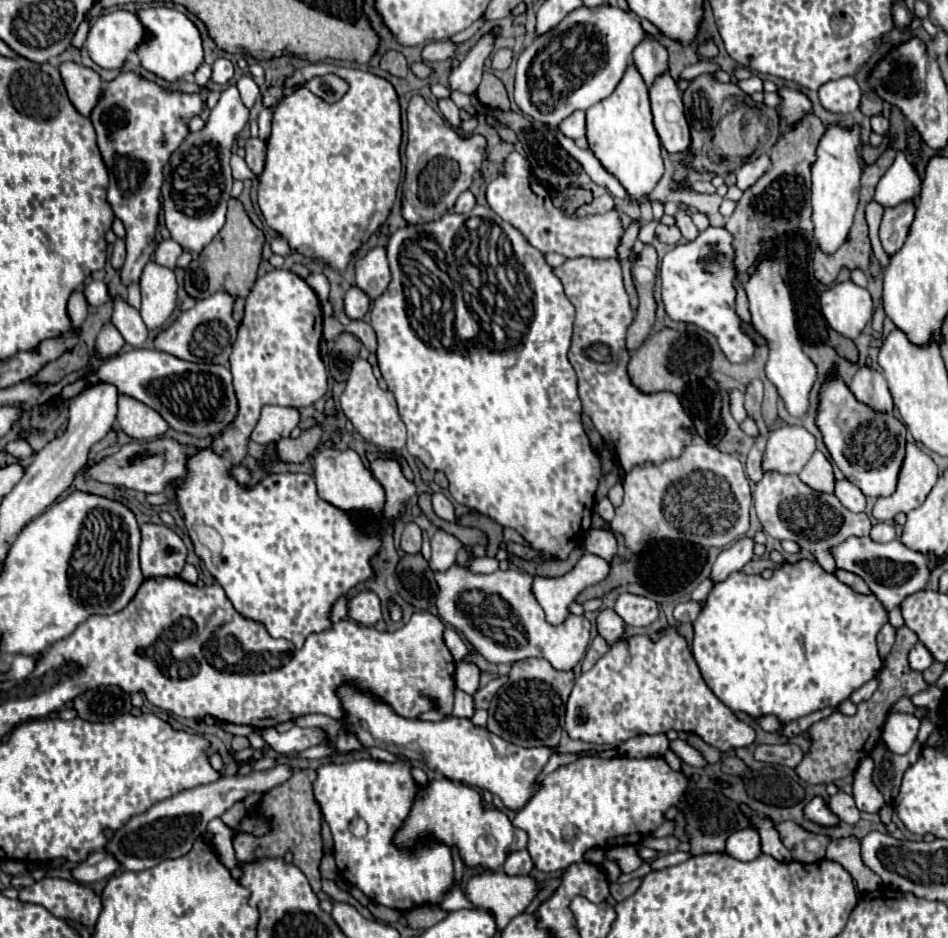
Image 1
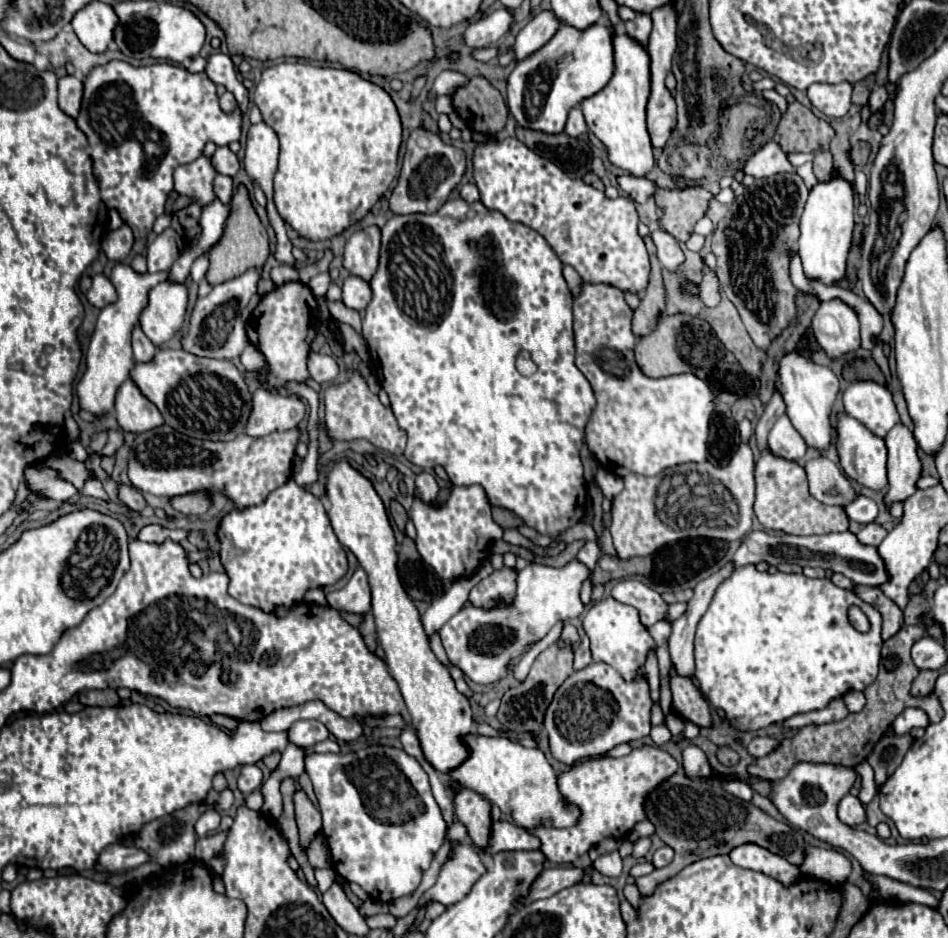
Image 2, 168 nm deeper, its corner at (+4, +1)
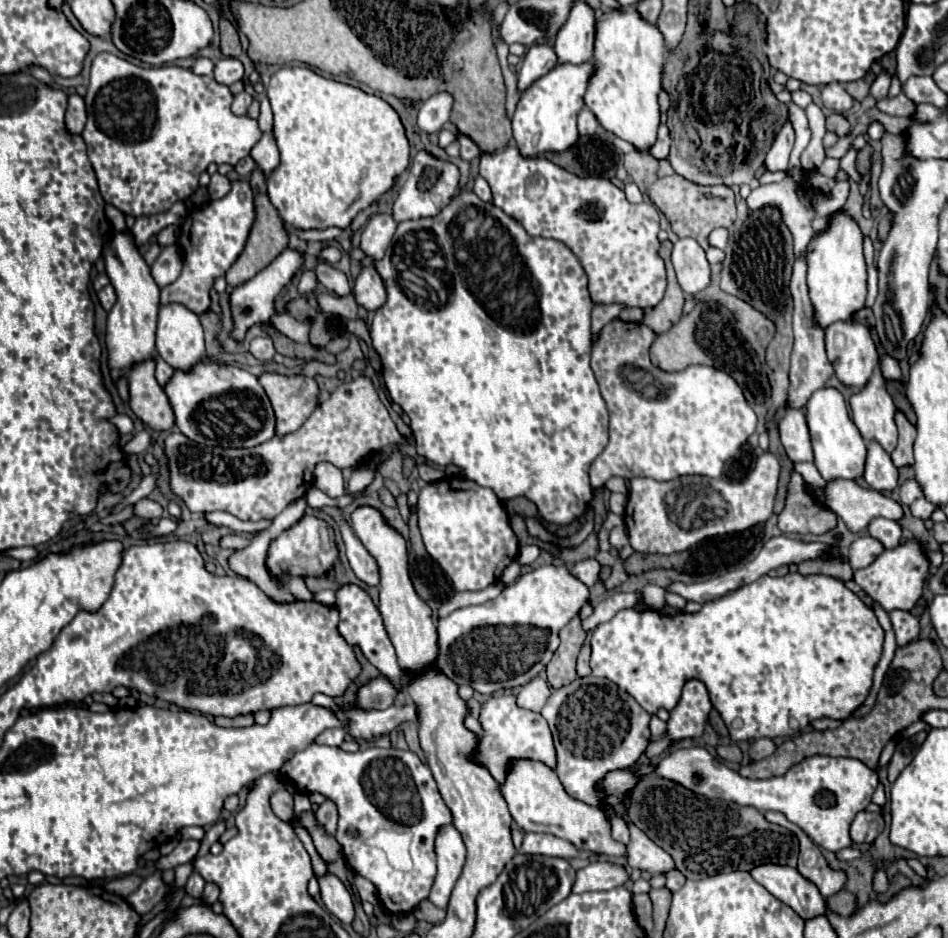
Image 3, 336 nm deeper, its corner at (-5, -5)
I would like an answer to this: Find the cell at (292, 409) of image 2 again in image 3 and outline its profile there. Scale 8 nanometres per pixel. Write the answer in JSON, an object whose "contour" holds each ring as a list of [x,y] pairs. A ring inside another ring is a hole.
{"contour":[[[264,373],[260,377],[260,385],[274,407],[276,435],[298,431],[318,405],[318,385],[310,377]]]}

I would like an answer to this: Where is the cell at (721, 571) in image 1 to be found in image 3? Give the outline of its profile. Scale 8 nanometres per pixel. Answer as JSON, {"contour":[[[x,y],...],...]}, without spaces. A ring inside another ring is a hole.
{"contour":[[[688,679],[682,689],[678,707],[670,711],[666,739],[672,743],[676,739],[694,739],[702,735],[710,709],[712,703],[706,685],[698,679]]]}

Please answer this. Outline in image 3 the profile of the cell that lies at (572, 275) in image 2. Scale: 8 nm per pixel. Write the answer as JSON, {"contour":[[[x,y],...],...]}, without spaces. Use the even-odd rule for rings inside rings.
{"contour":[[[612,303],[612,305],[594,305],[592,309],[592,335],[596,337],[598,331],[614,317],[620,315],[620,311],[624,309],[624,305],[620,303]]]}

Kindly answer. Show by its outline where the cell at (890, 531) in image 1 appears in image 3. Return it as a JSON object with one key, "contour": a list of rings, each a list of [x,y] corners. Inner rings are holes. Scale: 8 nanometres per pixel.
{"contour":[[[860,537],[858,541],[854,541],[850,545],[850,565],[852,569],[862,569],[862,567],[868,567],[880,553],[884,551],[882,543],[874,537]]]}

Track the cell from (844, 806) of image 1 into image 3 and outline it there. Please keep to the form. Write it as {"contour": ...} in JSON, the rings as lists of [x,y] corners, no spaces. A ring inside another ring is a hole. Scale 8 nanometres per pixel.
{"contour":[[[860,811],[850,827],[850,837],[854,843],[872,843],[876,835],[884,829],[884,819],[882,813],[870,813],[870,811]]]}

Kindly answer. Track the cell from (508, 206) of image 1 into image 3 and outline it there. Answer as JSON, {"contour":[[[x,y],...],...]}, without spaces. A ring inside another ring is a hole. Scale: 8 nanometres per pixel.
{"contour":[[[506,147],[504,151],[498,151],[498,153],[484,153],[480,157],[480,175],[488,181],[490,189],[492,189],[492,201],[496,207],[500,207],[506,215],[510,215],[512,219],[516,219],[526,231],[528,235],[532,237],[550,237],[550,239],[556,239],[556,241],[562,241],[580,261],[582,269],[586,271],[586,277],[588,277],[588,291],[590,291],[590,297],[594,303],[624,303],[628,307],[654,307],[656,303],[660,303],[662,295],[664,295],[664,289],[666,289],[666,271],[664,271],[664,261],[660,259],[658,255],[658,249],[660,249],[660,241],[658,241],[658,231],[660,231],[660,225],[658,225],[658,209],[652,205],[652,203],[638,203],[638,205],[632,205],[626,201],[624,197],[624,191],[620,191],[618,187],[614,187],[608,179],[600,179],[600,177],[588,177],[588,179],[580,179],[578,175],[572,175],[568,173],[566,169],[554,165],[552,161],[548,161],[546,157],[524,157],[518,147]]]}

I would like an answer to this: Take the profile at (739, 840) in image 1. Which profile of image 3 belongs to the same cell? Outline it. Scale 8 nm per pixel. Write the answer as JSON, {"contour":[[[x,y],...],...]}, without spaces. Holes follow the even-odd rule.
{"contour":[[[758,865],[750,871],[750,875],[764,885],[774,897],[782,903],[790,905],[802,919],[812,919],[822,915],[826,909],[826,899],[806,877],[800,875],[798,869],[786,865]]]}

